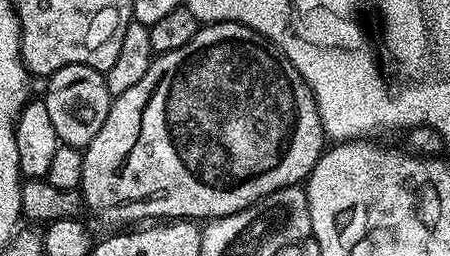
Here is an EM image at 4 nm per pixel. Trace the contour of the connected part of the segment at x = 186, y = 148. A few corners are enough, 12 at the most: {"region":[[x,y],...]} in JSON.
{"region":[[206,23],[83,151],[109,219],[208,221],[327,136],[270,39]]}

